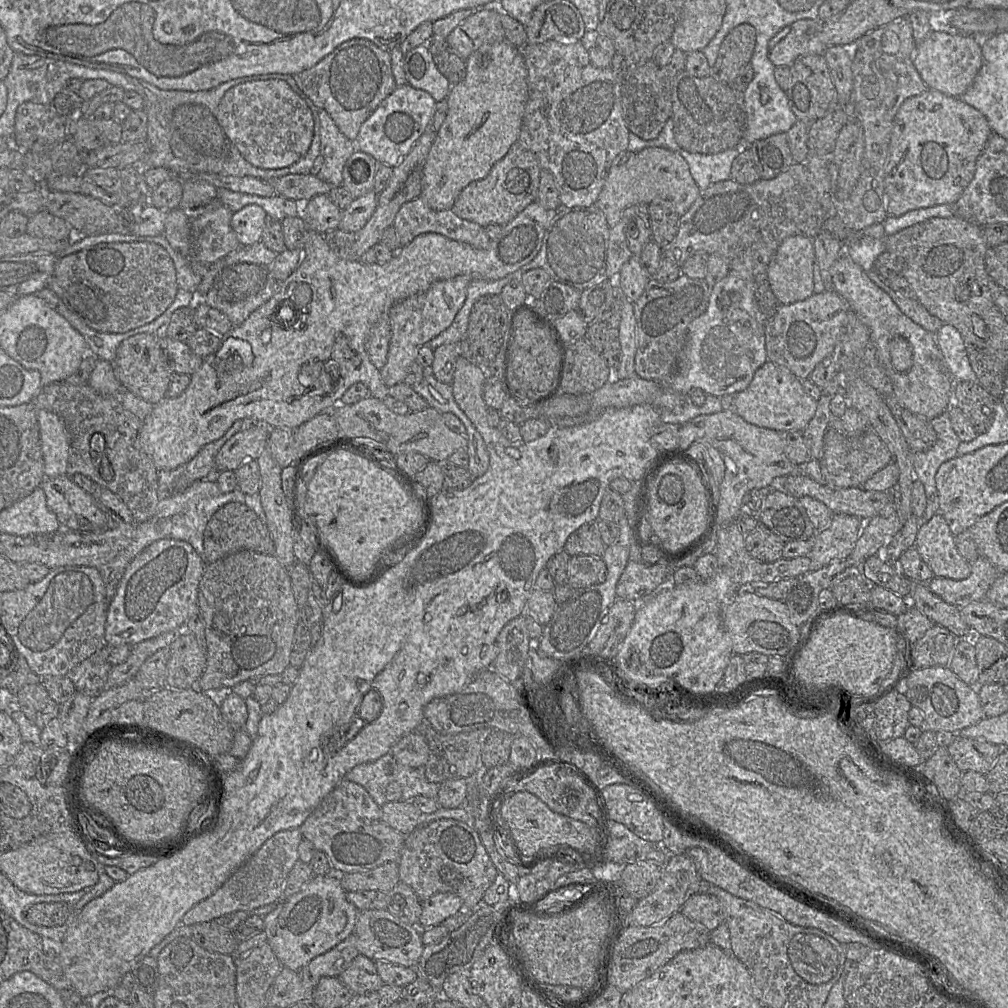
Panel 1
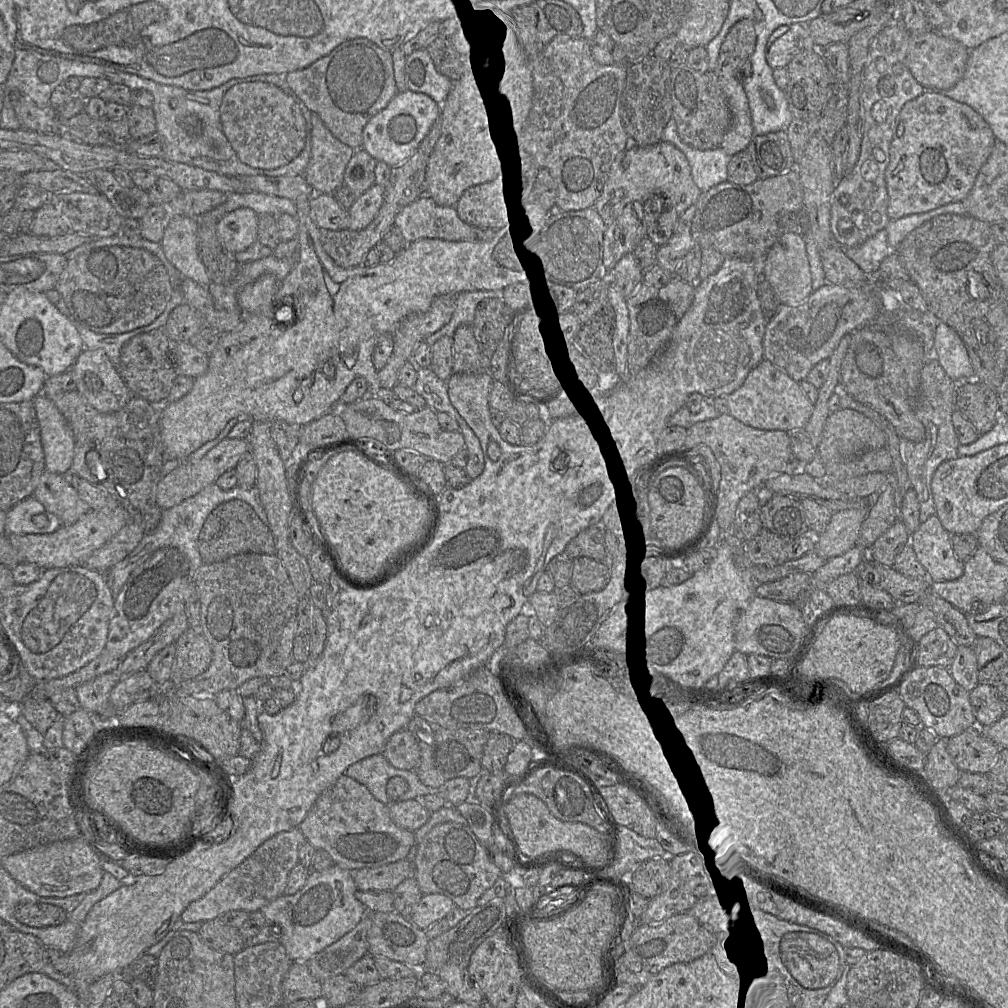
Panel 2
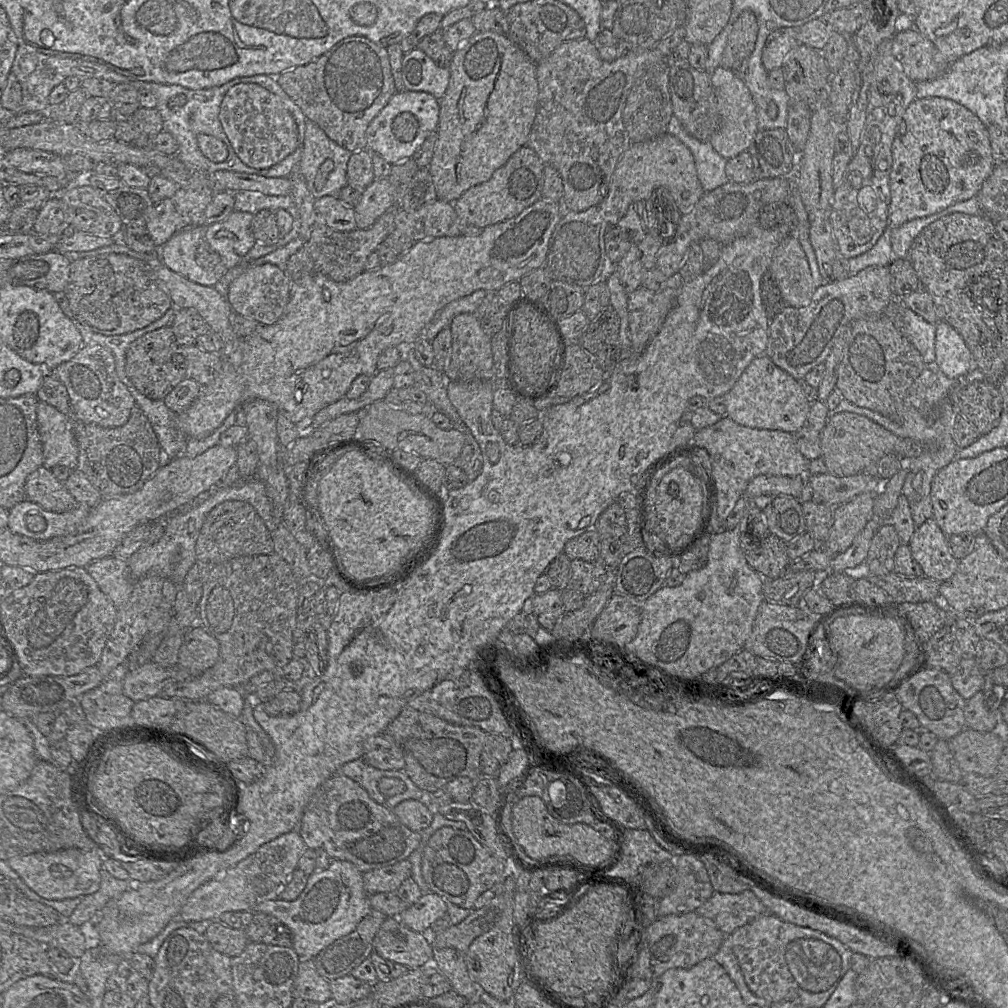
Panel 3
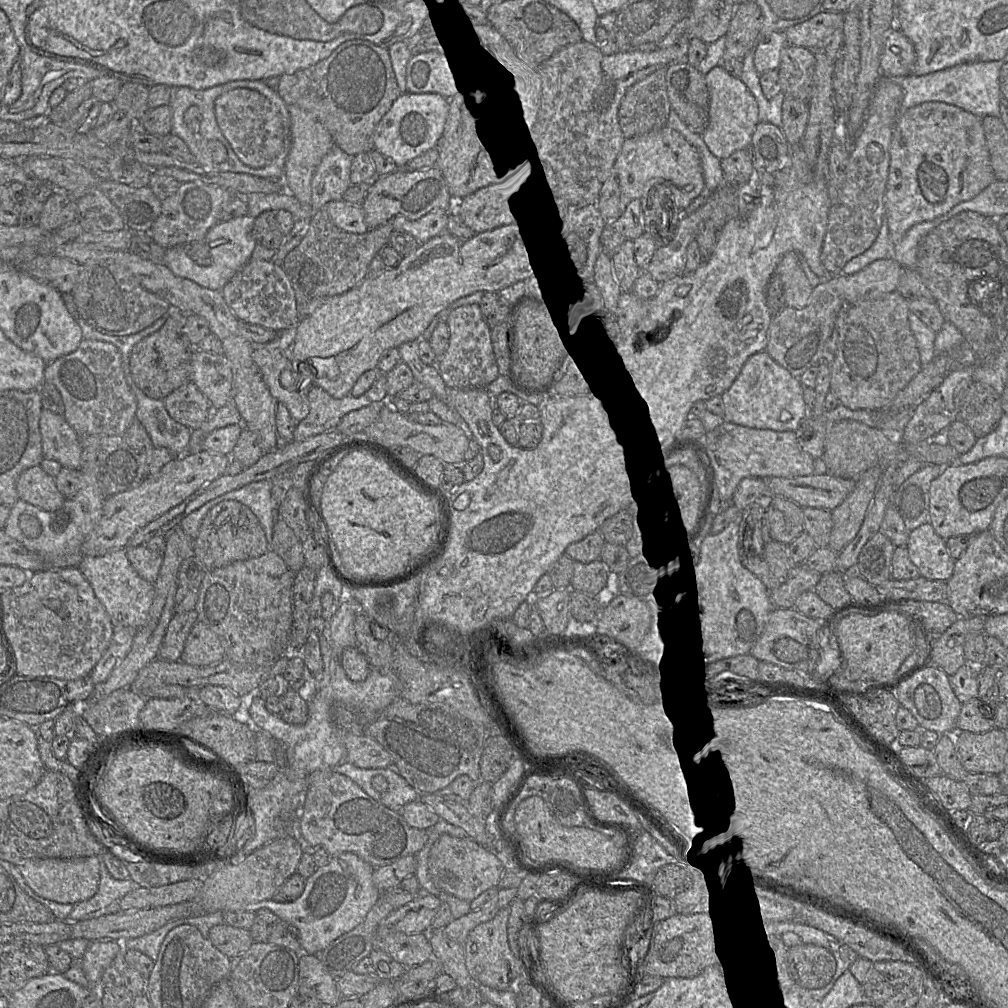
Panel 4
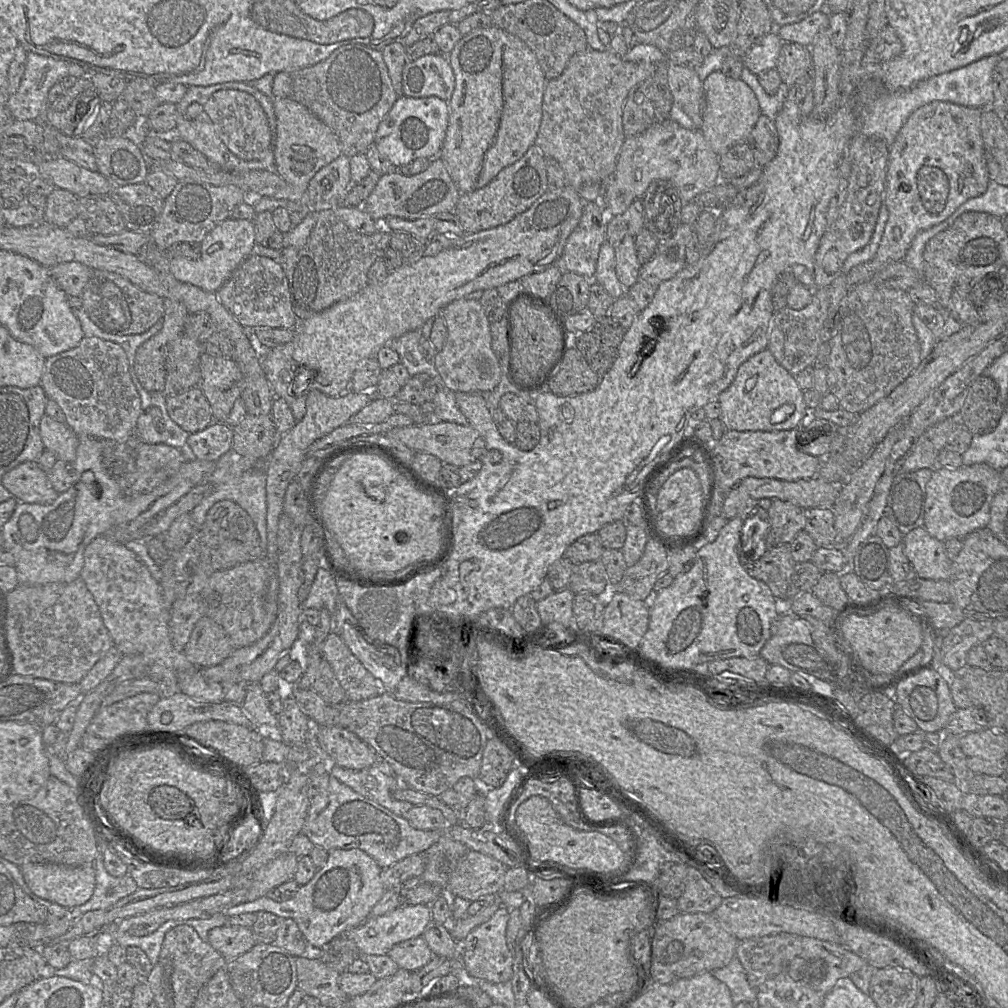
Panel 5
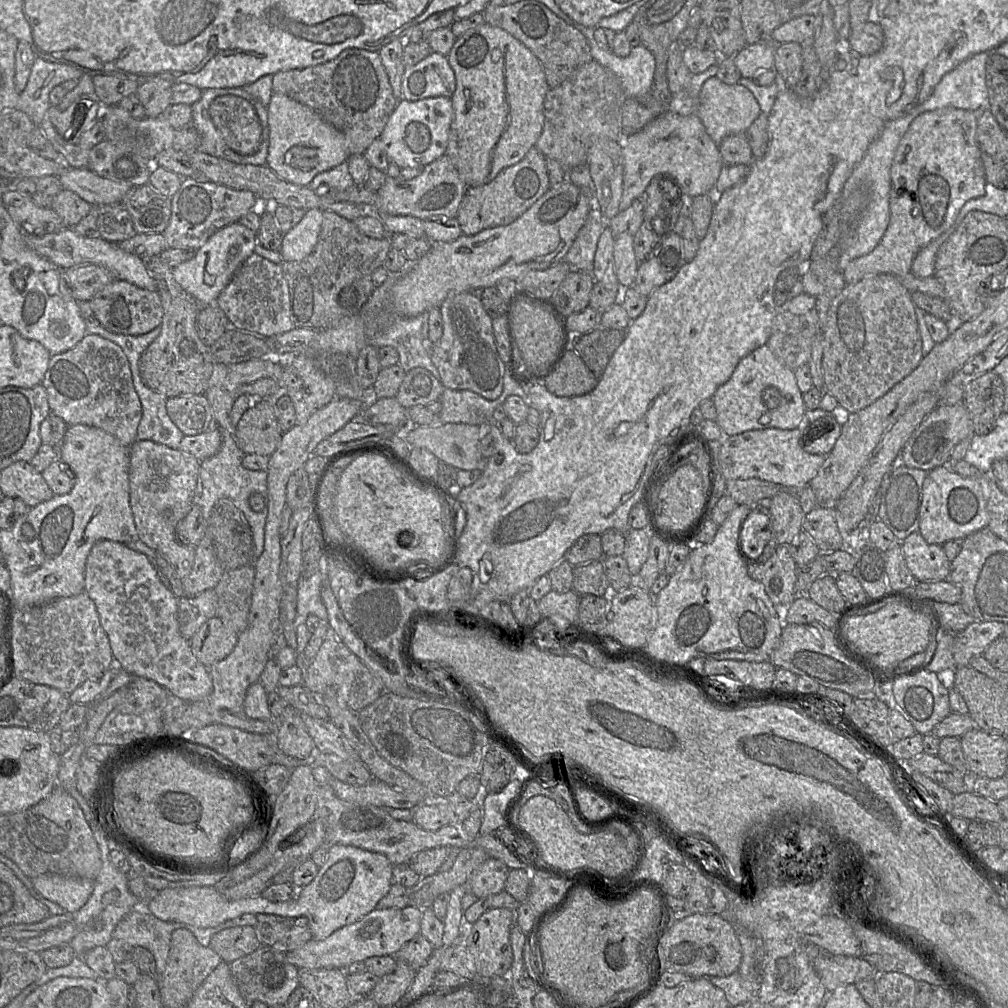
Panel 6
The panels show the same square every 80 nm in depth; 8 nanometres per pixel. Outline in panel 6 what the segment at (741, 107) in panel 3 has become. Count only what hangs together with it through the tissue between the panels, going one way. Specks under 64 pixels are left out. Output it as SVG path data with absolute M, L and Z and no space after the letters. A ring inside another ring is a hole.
M714 76L707 79L702 85L697 98L696 113L708 135L719 145L730 134L745 133L761 114L761 109L755 96L748 88L740 83L726 84Z

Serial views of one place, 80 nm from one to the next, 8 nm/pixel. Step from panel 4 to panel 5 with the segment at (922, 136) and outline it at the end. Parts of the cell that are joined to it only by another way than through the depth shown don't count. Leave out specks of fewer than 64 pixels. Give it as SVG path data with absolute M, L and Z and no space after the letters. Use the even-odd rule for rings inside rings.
M933 101L914 111L890 145L884 204L889 217L875 256L851 268L845 275L850 287L866 282L889 263L903 261L915 236L946 220L967 200L982 195L990 181L981 136L982 109L947 101Z

